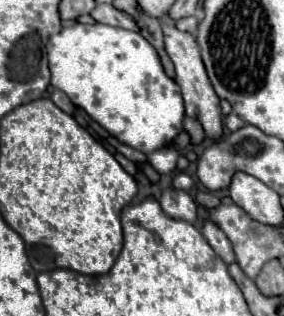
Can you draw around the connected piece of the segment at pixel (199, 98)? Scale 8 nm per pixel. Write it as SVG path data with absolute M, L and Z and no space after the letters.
M165 21L163 23L163 33L165 33L165 51L171 57L173 65L175 65L175 79L181 87L183 93L183 101L185 101L185 111L187 117L193 117L201 123L205 135L213 141L219 141L219 137L223 135L223 115L221 115L221 99L215 95L211 81L207 79L203 61L201 61L201 51L197 45L197 39L191 33L179 31L175 29L173 23Z

